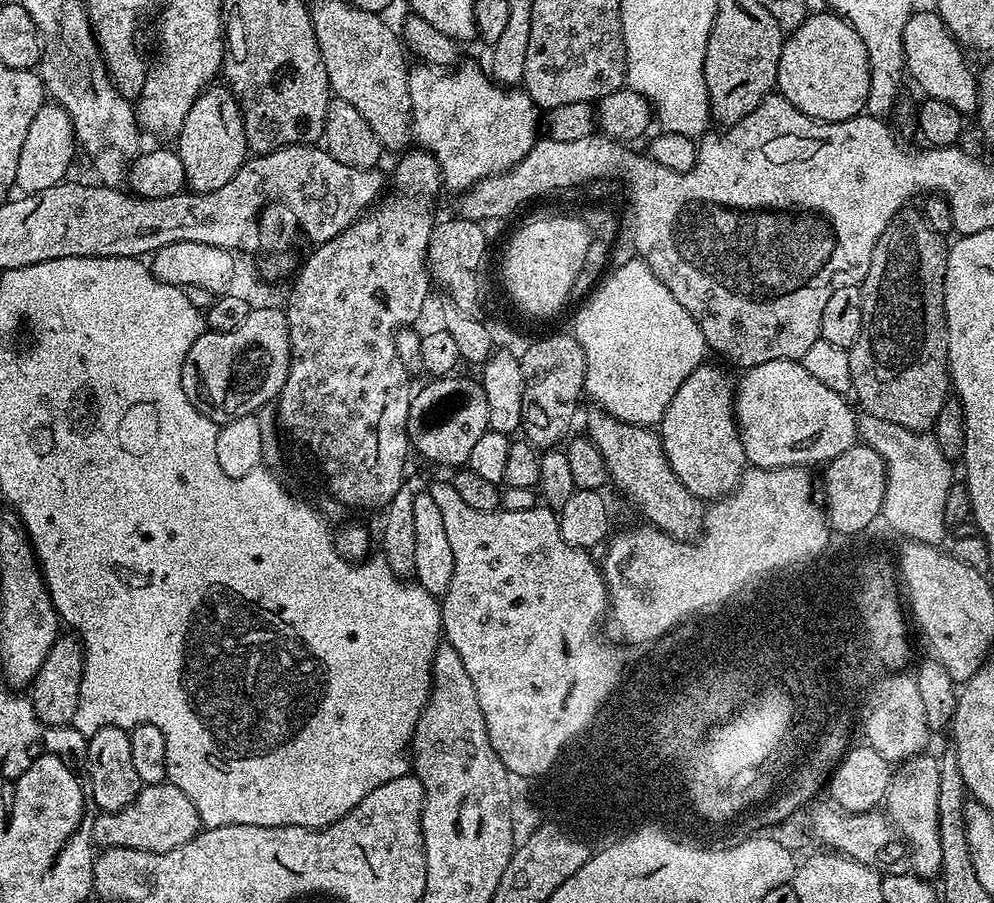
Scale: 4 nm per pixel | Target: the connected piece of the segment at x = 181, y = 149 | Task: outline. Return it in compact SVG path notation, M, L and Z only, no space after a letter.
M220 82L205 88L194 106L190 106L190 114L186 114L186 122L182 122L182 130L176 142L174 148L182 158L186 184L191 191L209 192L218 190L218 186L226 186L226 182L238 174L250 156L248 135L244 129L244 112L235 92Z

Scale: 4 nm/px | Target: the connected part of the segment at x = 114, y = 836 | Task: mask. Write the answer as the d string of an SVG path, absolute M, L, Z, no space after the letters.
M165 782L141 787L134 802L122 810L97 815L92 821L92 839L104 848L165 852L190 842L201 828L200 815L194 802L190 802L190 798L186 798L178 786Z

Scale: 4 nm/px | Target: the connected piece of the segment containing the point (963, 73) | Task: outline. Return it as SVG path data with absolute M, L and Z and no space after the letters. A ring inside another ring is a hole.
M930 10L930 12L913 11L912 17L908 19L904 27L902 46L904 47L904 67L907 75L925 92L923 95L927 99L950 102L950 106L954 106L954 110L965 114L975 113L978 102L976 72L968 65L968 60L964 57L966 52L960 41L952 36L951 30L944 25L942 17L936 10Z

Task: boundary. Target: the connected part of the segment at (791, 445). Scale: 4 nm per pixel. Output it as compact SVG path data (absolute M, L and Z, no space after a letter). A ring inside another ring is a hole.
M795 360L762 362L762 366L754 366L747 369L741 376L744 377L738 380L738 391L736 393L736 425L740 428L740 437L742 438L742 446L744 447L744 459L751 467L773 469L813 466L812 464L824 466L827 465L829 460L846 454L846 450L850 450L858 443L858 416L857 413L852 413L853 405L851 403L848 405L844 401L847 399L841 393L830 390L830 386L822 386L822 382L818 382L818 378L814 378L814 374L810 374L810 370L806 370L803 363Z

